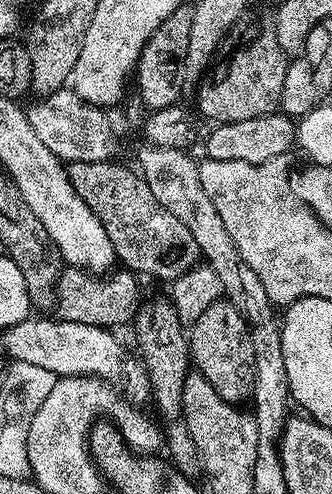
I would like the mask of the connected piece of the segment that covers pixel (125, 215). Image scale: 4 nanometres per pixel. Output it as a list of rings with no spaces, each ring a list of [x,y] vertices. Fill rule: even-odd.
[[[113,159],[100,162],[76,162],[67,167],[66,173],[76,194],[80,194],[84,202],[88,202],[90,209],[100,218],[104,230],[108,230],[108,238],[114,247],[115,257],[121,263],[123,260],[126,263],[123,265],[135,274],[147,272],[158,280],[173,282],[177,276],[192,270],[200,263],[196,238],[192,238],[192,230],[188,230],[188,226],[184,226],[184,222],[176,218],[176,214],[172,214],[164,206],[160,206],[160,202],[156,202],[156,197],[152,194],[152,190],[148,190],[148,182],[143,176],[133,167],[125,168],[122,164],[114,163],[118,162]]]

